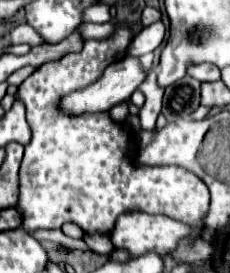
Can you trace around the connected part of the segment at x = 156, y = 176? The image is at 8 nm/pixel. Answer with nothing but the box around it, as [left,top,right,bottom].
[18,21,210,237]

